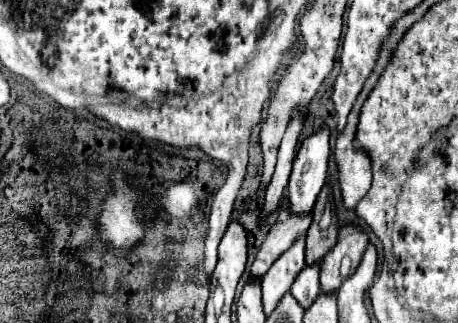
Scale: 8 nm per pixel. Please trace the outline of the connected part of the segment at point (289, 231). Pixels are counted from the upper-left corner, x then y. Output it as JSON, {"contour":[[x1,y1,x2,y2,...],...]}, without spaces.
{"contour":[[310,215,308,217,284,217,282,221,272,225,272,229,266,235,266,241,262,243,262,247,256,255,256,261,250,267,248,281,262,279,262,275,272,267,272,263,284,251,288,251,300,235,304,235,308,231,310,219,312,219]]}

